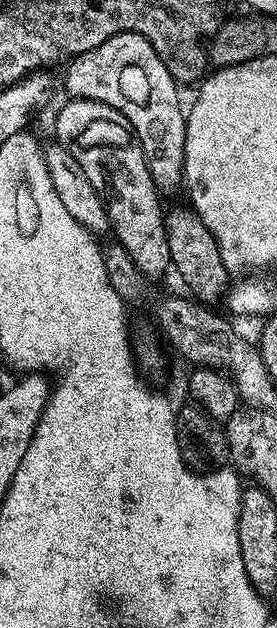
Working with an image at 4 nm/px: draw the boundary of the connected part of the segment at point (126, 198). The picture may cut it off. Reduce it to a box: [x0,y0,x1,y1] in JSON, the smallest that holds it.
[56,98,172,277]

